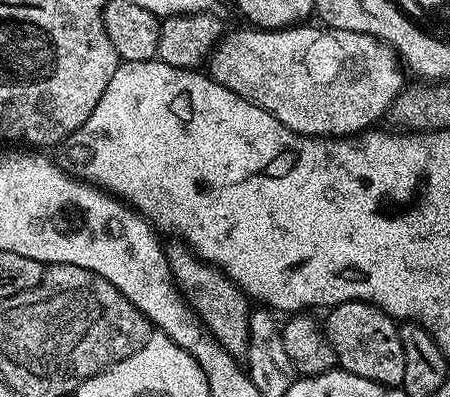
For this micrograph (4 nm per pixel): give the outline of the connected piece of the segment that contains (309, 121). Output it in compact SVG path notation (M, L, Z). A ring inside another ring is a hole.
M291 26L277 30L245 27L235 32L227 31L214 45L208 57L208 75L220 86L232 90L232 94L263 108L268 116L274 116L295 136L353 138L373 129L377 125L374 123L389 113L394 99L403 90L404 68L397 52L374 36L325 26Z

